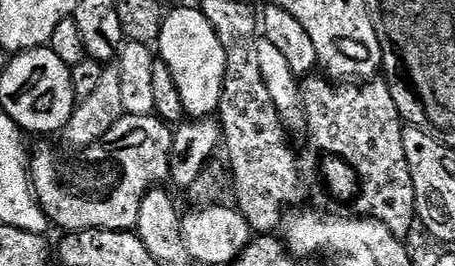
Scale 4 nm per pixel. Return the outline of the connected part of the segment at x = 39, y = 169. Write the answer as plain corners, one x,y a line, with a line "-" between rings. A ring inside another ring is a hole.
127,113
126,117
121,124
110,128
108,136
114,143
114,153
110,153
110,149
106,149
106,153
102,153
102,149
94,149
94,153
86,153
86,165
82,165
82,169
78,169
78,165
74,165
74,169
66,169
61,152
53,153
50,149
42,149
32,157
28,172
34,196
37,197
38,206
46,213
51,226
58,228
59,225
66,233
79,233
85,229
133,230
138,224
140,203
146,190
170,181
169,149
173,143
171,126
157,115
-
90,161
94,161
94,169
98,169
98,173
90,173
-
68,173
70,177
74,177
74,181
70,181
70,189
66,189
64,180

